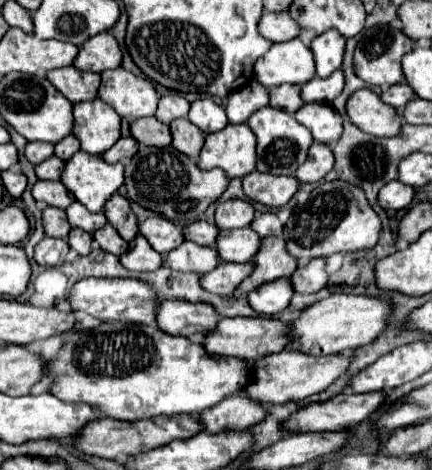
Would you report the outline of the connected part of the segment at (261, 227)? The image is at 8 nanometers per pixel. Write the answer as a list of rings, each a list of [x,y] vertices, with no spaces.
[[[260,213],[254,217],[254,221],[250,223],[250,227],[260,235],[280,235],[282,233],[282,223],[278,221],[278,217],[274,213]]]

